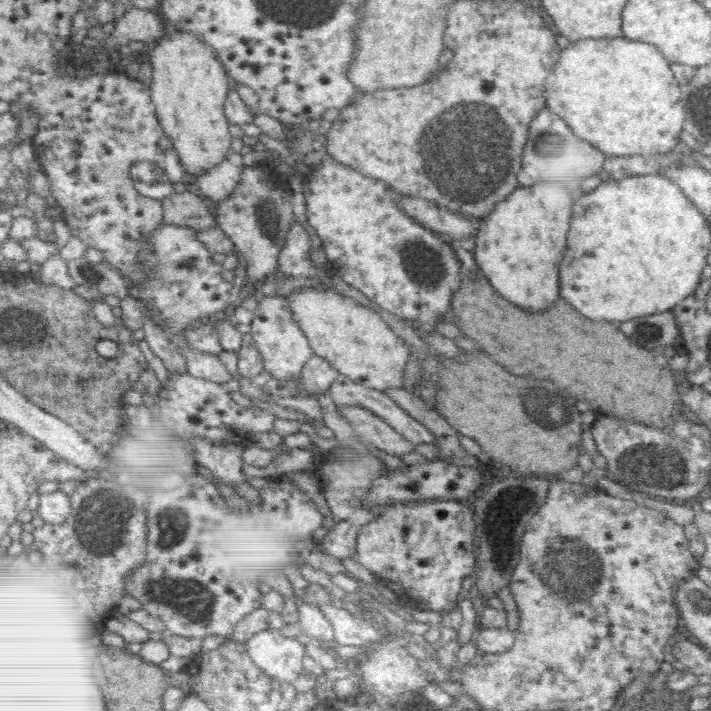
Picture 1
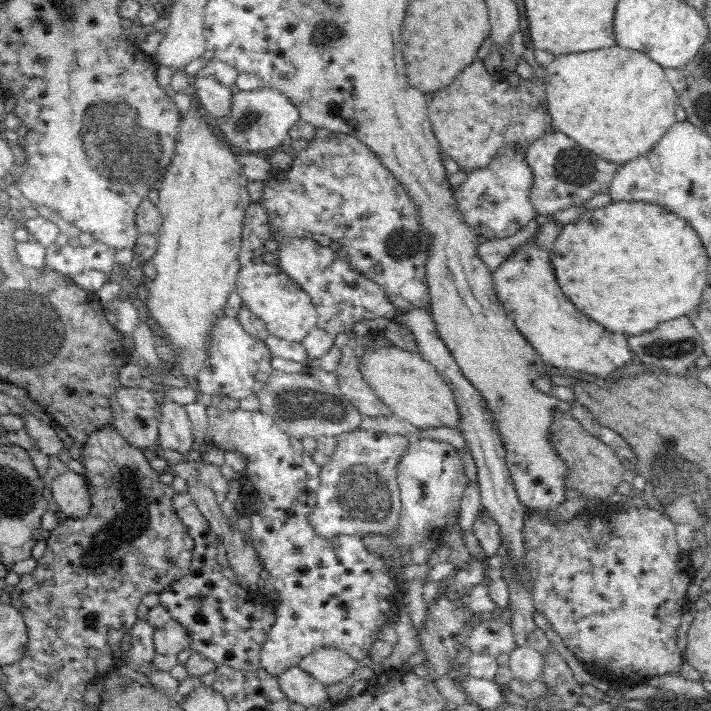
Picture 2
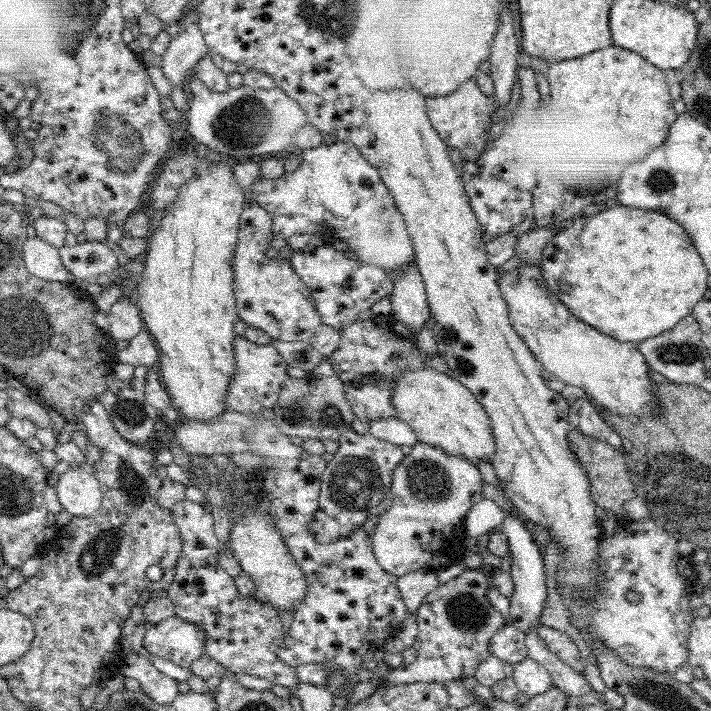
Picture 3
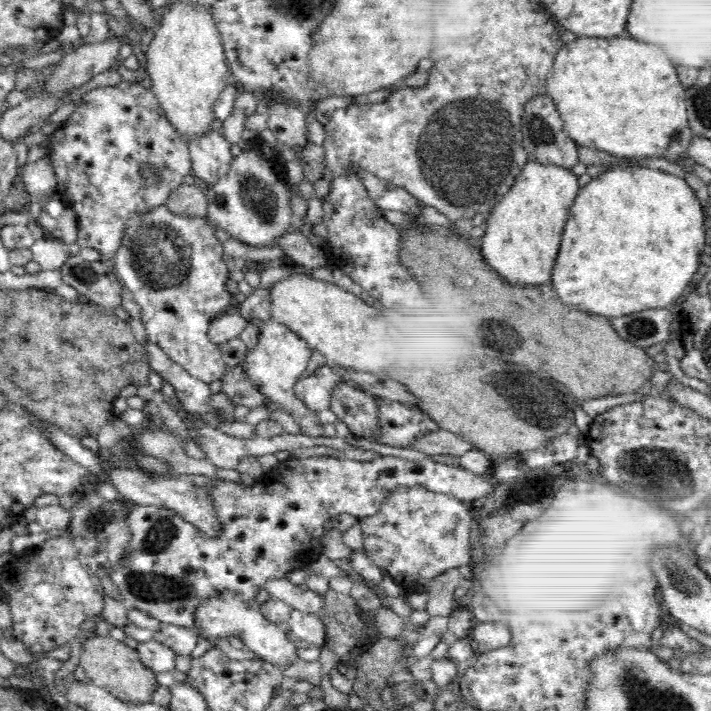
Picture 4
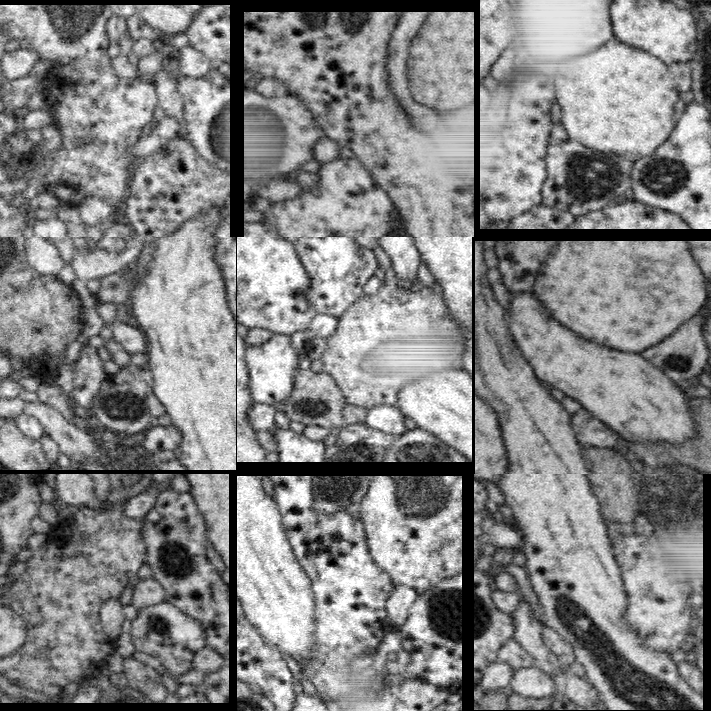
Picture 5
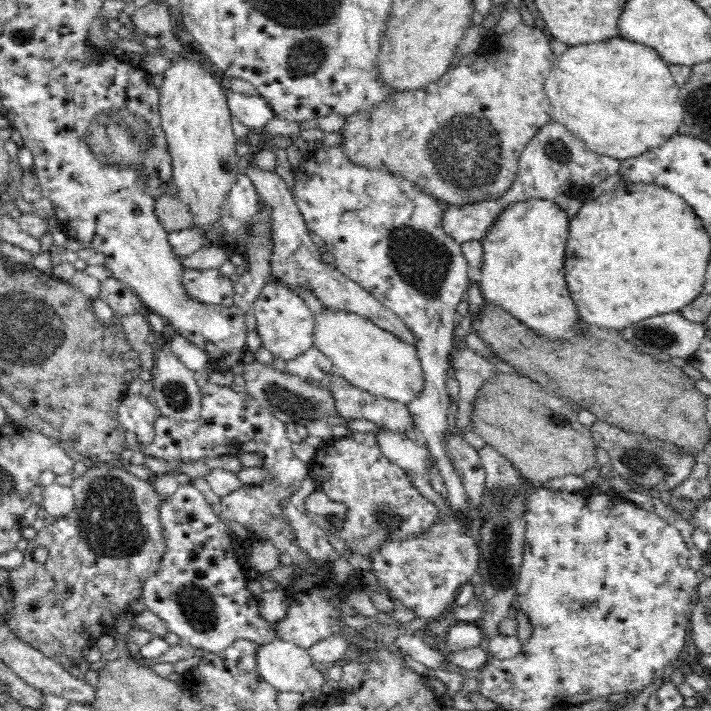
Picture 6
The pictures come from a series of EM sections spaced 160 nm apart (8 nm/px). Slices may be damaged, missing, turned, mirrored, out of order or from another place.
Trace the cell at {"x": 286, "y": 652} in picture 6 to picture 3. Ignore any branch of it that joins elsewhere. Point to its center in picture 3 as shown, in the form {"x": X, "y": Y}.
{"x": 317, "y": 702}

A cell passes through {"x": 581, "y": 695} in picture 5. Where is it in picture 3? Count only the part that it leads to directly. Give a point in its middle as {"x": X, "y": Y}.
{"x": 574, "y": 684}

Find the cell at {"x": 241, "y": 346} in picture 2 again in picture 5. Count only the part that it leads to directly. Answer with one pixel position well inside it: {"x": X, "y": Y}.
{"x": 273, "y": 368}

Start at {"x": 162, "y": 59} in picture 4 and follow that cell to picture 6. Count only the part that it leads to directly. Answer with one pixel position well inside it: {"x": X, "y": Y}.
{"x": 196, "y": 113}

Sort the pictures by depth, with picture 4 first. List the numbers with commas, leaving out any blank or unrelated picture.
4, 1, 6, 2, 3, 5

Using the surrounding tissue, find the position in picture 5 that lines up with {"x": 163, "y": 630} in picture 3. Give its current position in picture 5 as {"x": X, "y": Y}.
{"x": 154, "y": 622}

